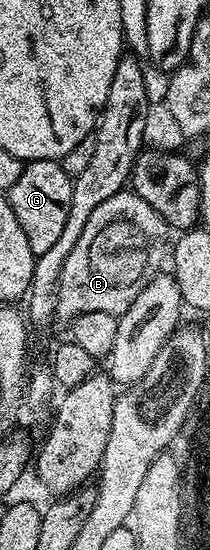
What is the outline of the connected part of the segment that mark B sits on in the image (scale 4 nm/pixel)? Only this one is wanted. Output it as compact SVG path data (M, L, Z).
M121 191L90 214L78 243L62 267L56 317L71 319L80 313L126 312L144 287L165 268L170 253L168 224L137 193Z

